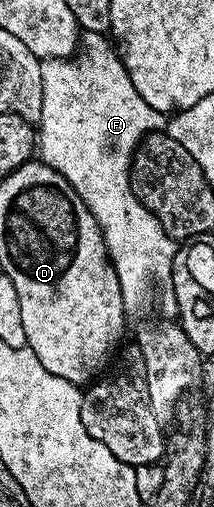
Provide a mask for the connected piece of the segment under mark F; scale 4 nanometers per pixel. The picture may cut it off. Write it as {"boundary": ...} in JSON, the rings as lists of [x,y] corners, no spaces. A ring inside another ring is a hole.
{"boundary":[[[89,31],[83,36],[82,54],[75,61],[46,59],[41,62],[40,67],[42,115],[38,122],[39,158],[58,173],[62,173],[62,177],[70,181],[72,188],[94,213],[104,234],[108,258],[120,282],[125,316],[146,315],[151,311],[152,302],[156,299],[156,282],[159,279],[173,278],[174,264],[178,259],[178,243],[167,235],[154,213],[146,209],[134,195],[130,169],[134,152],[144,138],[154,131],[165,130],[165,112],[142,101],[142,93],[134,89],[134,81],[130,81],[130,73],[125,69],[124,61],[120,58],[113,40],[99,31]]]}

